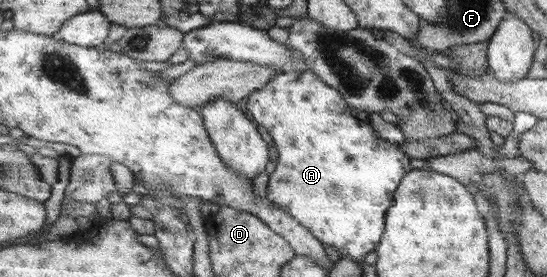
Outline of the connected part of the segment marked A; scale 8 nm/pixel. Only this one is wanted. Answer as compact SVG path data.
M289 71L277 75L272 78L267 86L260 88L257 92L254 92L247 100L242 103L243 108L251 116L257 124L263 126L272 137L274 146L278 151L278 165L276 169L270 175L268 180L268 200L271 200L273 204L279 205L281 208L287 209L287 212L299 222L299 224L305 226L305 228L311 230L313 236L319 237L323 243L330 245L340 252L341 256L348 255L353 260L362 260L369 254L369 252L376 252L376 248L379 246L382 237L386 230L387 214L395 203L395 192L398 191L403 178L409 172L413 171L411 168L411 157L405 155L403 149L397 143L391 143L385 138L381 138L377 130L371 126L369 121L369 113L359 110L354 106L351 106L339 92L339 89L333 88L330 84L323 82L313 71Z

